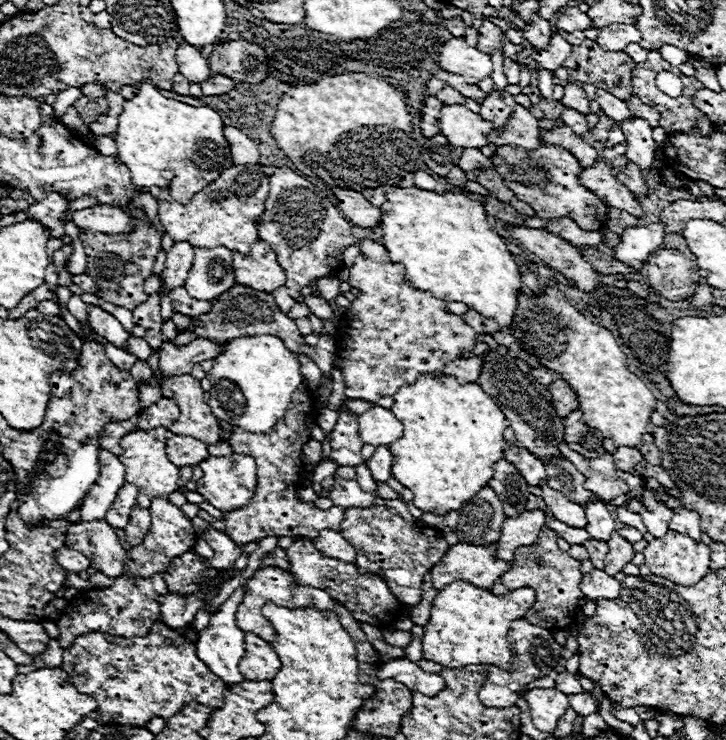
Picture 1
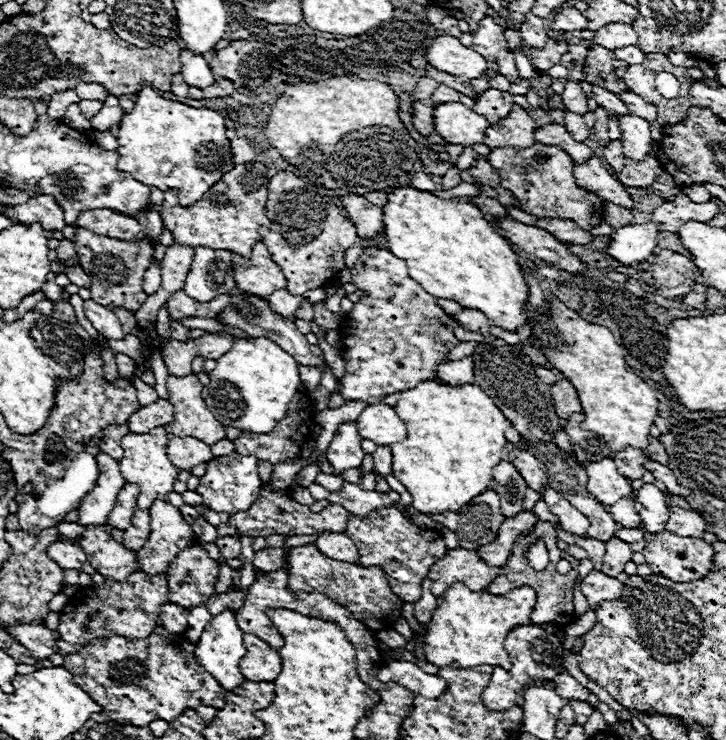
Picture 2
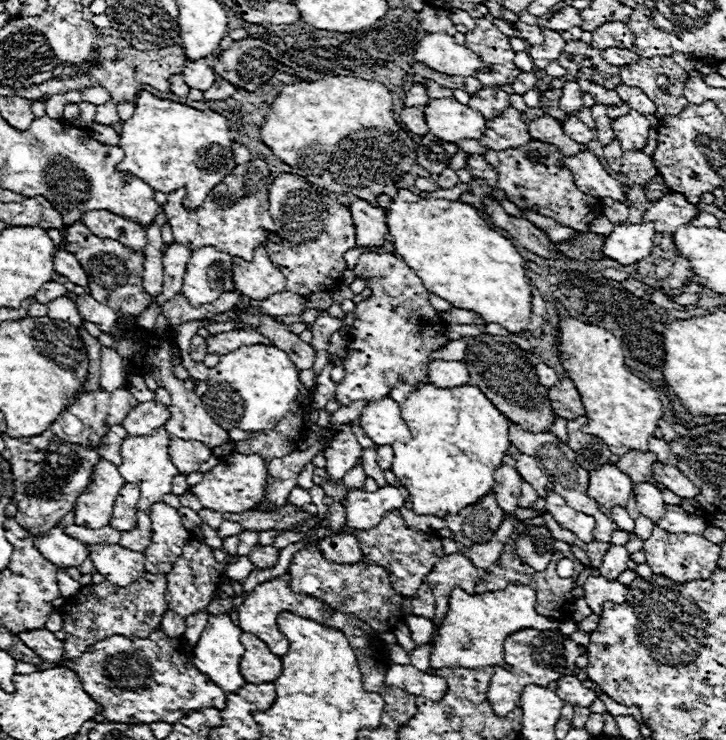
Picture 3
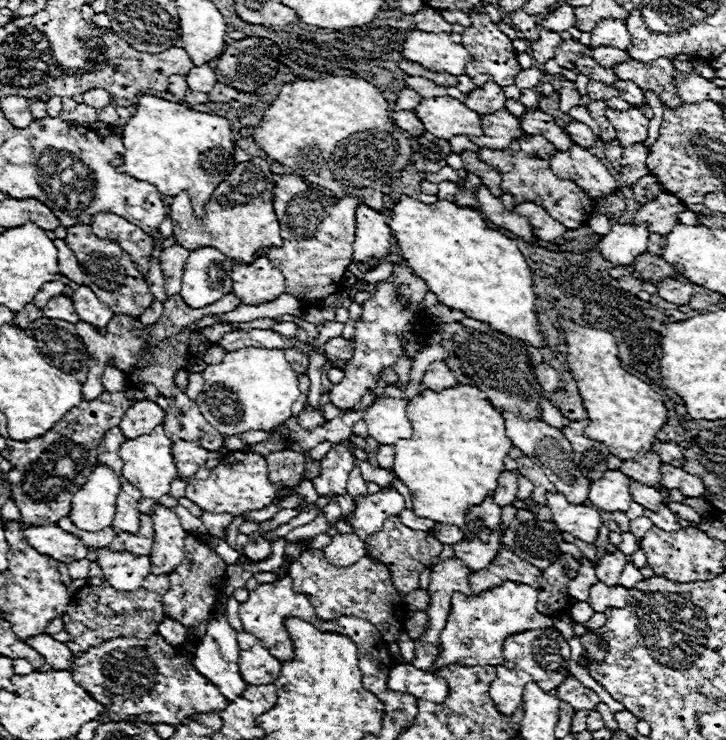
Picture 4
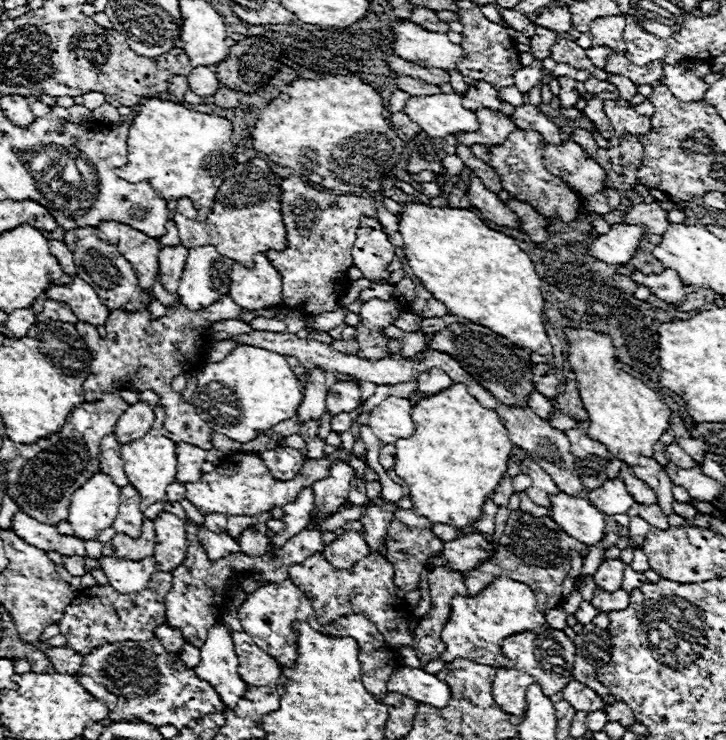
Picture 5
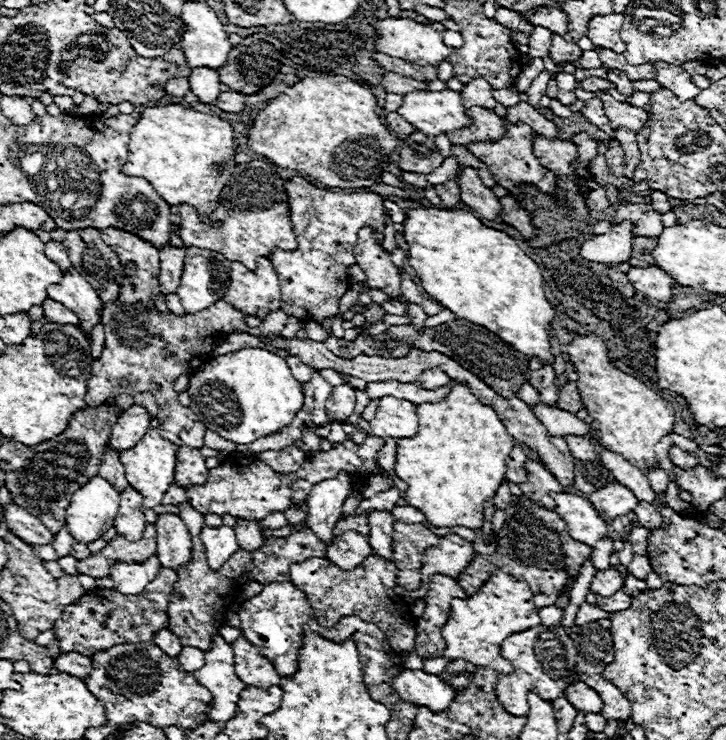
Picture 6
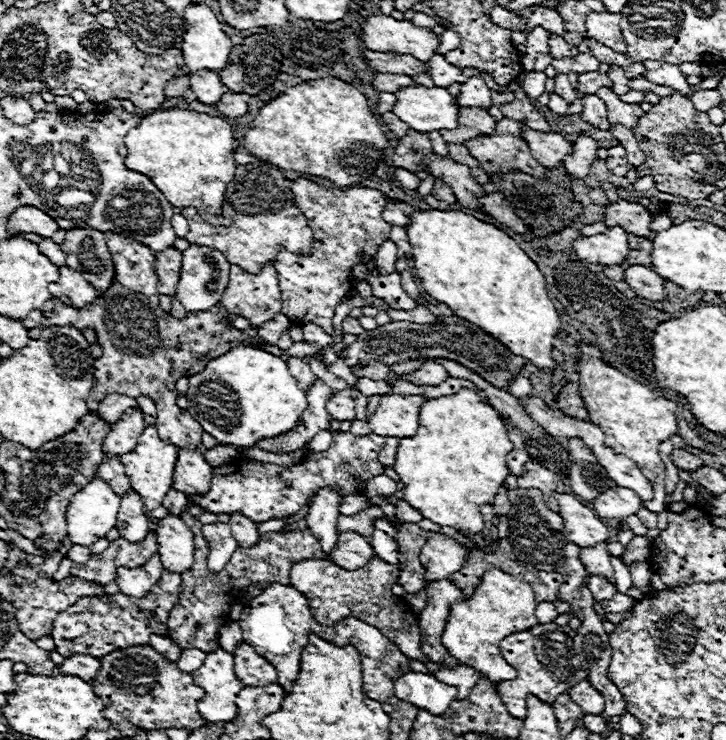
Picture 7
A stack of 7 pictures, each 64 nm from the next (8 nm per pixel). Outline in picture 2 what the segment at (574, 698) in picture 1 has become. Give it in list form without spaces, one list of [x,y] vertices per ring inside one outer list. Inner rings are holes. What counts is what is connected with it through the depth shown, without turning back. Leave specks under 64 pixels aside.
[[[572,700],[570,706],[572,706],[574,712],[576,712],[576,722],[582,722],[582,724],[584,724],[584,720],[594,712],[592,704],[588,704],[586,700]]]

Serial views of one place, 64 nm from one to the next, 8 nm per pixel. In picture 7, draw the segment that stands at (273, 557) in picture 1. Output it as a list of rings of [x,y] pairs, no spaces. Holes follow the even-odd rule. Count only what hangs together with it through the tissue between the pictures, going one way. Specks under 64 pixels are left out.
[[[232,514],[230,516],[230,528],[232,528],[232,534],[234,534],[238,546],[242,546],[242,548],[250,548],[252,544],[256,544],[260,540],[256,522],[248,520],[246,516]]]

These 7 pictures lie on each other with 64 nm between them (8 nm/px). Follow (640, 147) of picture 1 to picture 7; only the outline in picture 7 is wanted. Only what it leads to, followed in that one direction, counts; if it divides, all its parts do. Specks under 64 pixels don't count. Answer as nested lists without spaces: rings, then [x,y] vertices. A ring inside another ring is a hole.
[[[600,88],[600,92],[596,92],[596,96],[600,96],[600,100],[604,100],[606,104],[606,114],[612,126],[622,124],[626,128],[634,128],[640,120],[640,116],[644,116],[644,110],[638,104],[626,104],[618,98],[618,94],[614,94],[610,88]]]

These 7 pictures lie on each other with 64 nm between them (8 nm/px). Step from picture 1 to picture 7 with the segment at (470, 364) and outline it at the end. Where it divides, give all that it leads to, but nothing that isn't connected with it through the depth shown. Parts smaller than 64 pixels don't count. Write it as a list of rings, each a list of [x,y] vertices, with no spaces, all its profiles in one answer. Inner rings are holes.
[[[424,364],[424,368],[420,368],[420,372],[406,376],[406,380],[410,380],[416,386],[438,386],[446,378],[448,378],[448,374],[444,372],[444,368],[440,368],[440,364]]]

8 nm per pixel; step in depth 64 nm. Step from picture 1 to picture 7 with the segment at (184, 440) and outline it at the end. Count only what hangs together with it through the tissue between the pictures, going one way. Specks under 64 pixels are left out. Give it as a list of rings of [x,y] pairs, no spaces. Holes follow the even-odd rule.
[[[180,450],[174,470],[174,484],[172,488],[192,494],[192,492],[208,492],[212,480],[212,466],[204,460],[198,450]]]

